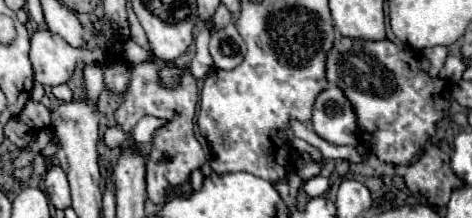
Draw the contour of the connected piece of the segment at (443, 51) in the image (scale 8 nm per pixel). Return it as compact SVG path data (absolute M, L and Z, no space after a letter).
M436 46L436 47L432 47L432 48L426 48L423 50L423 54L430 61L429 74L432 77L438 76L439 71L442 68L447 56L448 56L447 47Z

